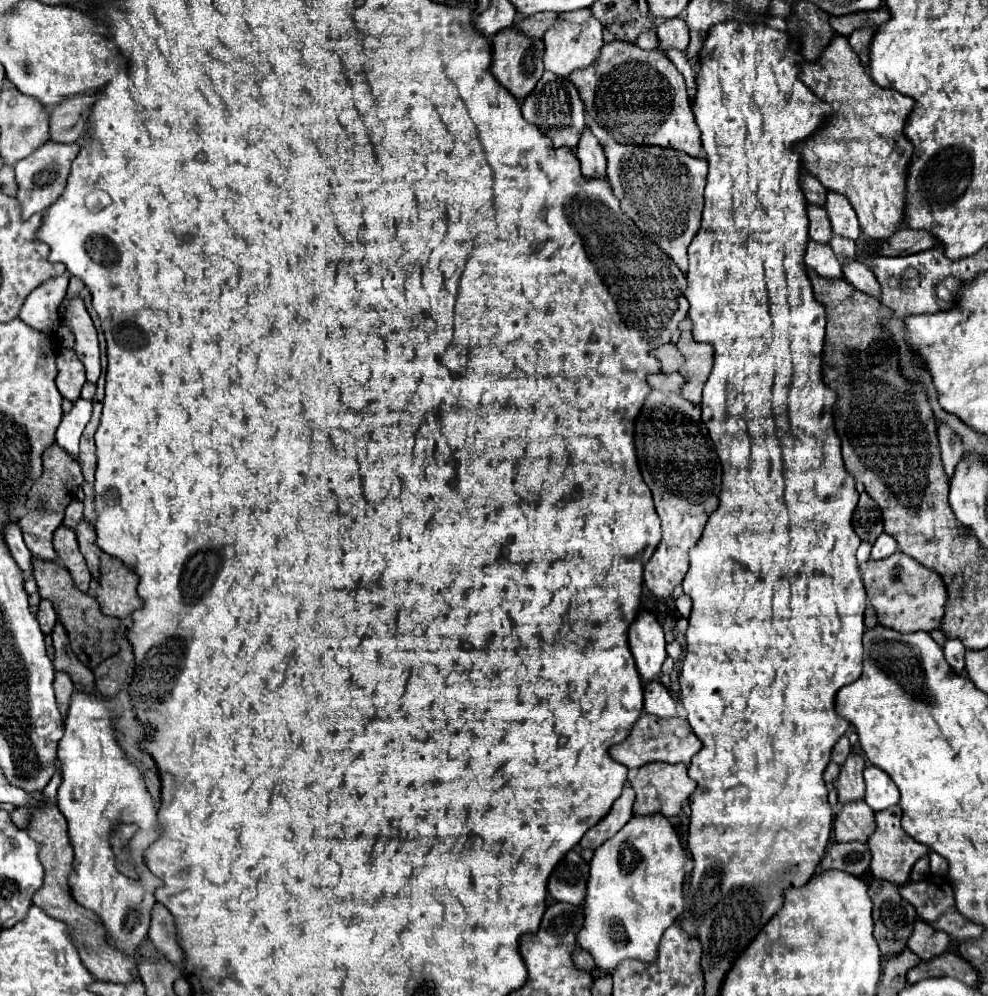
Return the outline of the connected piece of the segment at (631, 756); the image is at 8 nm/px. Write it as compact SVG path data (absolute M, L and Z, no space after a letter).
M642 714L630 736L620 742L620 744L614 744L610 748L610 756L618 762L622 762L624 766L628 768L640 768L648 762L668 762L668 764L676 764L676 762L684 762L688 764L692 760L692 756L702 748L702 742L698 740L698 736L692 732L688 720L684 718L658 718L658 716L650 716L650 714Z

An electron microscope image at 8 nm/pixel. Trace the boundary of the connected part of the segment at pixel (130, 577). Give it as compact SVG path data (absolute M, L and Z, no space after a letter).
M106 552L100 554L100 578L96 582L98 588L94 596L102 614L126 618L140 608L140 598L136 594L138 576Z

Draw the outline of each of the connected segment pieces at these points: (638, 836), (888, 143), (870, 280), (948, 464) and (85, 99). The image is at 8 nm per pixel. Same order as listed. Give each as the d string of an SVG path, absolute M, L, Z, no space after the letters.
M664 814L636 816L594 850L586 894L586 924L578 944L592 952L596 968L610 974L626 958L654 960L662 932L676 922L684 908L682 884L688 856Z
M840 34L832 38L832 42L822 50L822 56L816 62L800 62L800 66L800 80L832 108L832 114L814 134L798 142L794 150L800 154L804 168L812 176L816 176L828 190L840 192L850 200L858 214L862 232L874 242L884 240L902 226L906 164L910 162L910 154L914 150L914 146L904 136L904 124L906 116L914 108L914 100L910 96L874 84L870 74L862 68L858 56L854 56L854 50L846 42L846 38Z
M860 260L846 262L842 266L842 274L854 288L878 298L878 282L874 280L874 274L870 272L870 268L864 262L860 262Z
M944 424L938 426L938 442L940 442L940 458L942 458L942 464L944 464L944 472L948 478L954 476L954 470L956 470L956 464L962 460L964 456L964 448L962 448L962 442L960 438Z
M78 94L72 98L62 100L58 106L50 112L50 134L54 142L70 144L78 138L84 138L88 132L88 118L92 104L96 102L96 94Z

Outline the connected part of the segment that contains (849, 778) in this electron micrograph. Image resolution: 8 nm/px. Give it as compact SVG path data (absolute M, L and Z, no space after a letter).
M850 752L846 762L840 766L840 774L836 780L836 790L838 790L838 802L854 802L864 798L864 758L860 754Z

